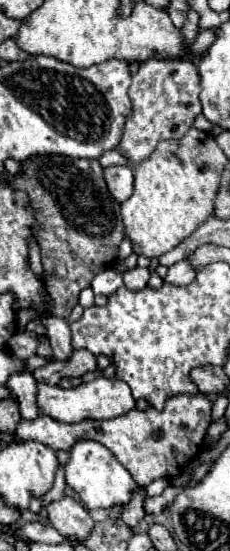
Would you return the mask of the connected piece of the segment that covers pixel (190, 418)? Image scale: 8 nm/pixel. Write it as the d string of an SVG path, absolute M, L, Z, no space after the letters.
M198 393L198 395L178 395L166 401L166 407L162 411L156 411L148 407L146 411L132 409L120 417L104 419L104 421L94 421L86 419L80 423L60 423L54 421L52 417L40 415L36 421L20 421L16 435L22 441L38 441L50 449L64 449L68 451L76 441L80 439L92 439L108 447L116 459L132 473L134 481L140 487L146 487L154 479L174 479L178 477L204 445L206 431L210 427L210 411L212 411L212 401Z

